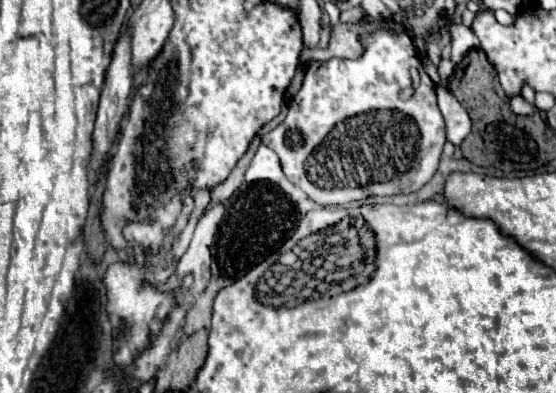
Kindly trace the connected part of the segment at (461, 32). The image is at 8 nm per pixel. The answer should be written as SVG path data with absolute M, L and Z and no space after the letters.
M451 24L449 33L452 37L451 60L457 65L469 50L479 48L480 42L473 31L463 24Z

